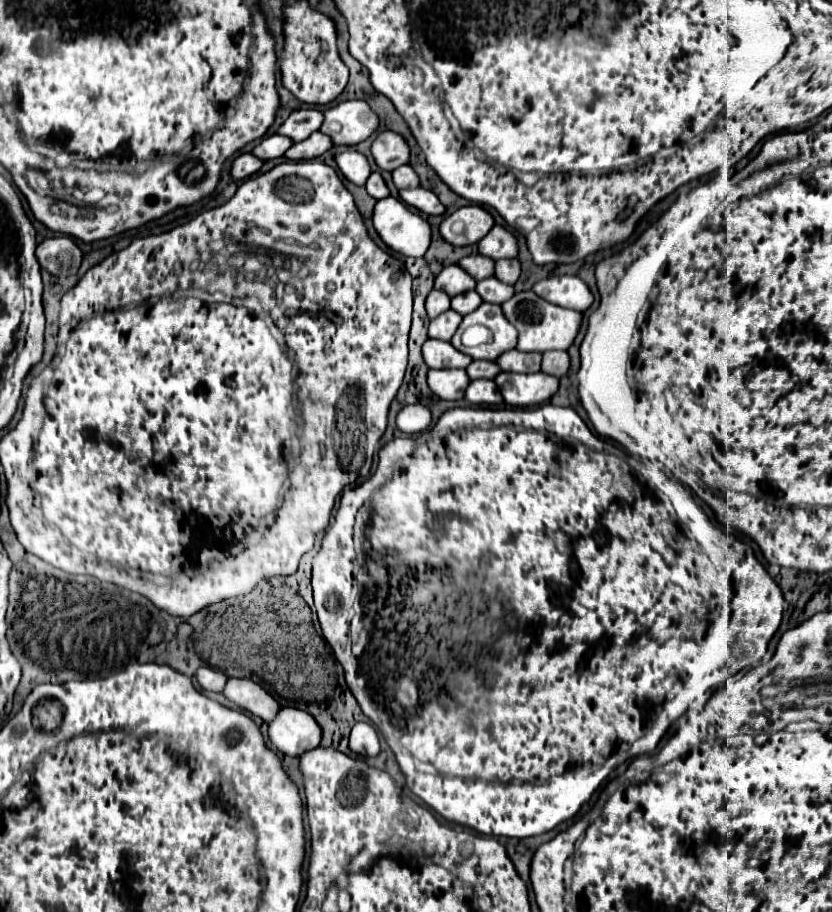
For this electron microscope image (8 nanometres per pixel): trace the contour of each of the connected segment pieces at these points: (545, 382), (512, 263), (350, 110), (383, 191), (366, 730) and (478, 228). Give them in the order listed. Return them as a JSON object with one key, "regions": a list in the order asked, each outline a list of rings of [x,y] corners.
{"regions":[[[[501,372],[495,378],[503,398],[511,406],[537,406],[547,402],[559,388],[559,378],[543,372],[511,374]]],[[[517,258],[511,260],[497,260],[495,264],[495,276],[505,284],[515,284],[521,274],[521,264]]],[[[345,100],[325,110],[321,132],[333,138],[335,144],[355,146],[367,140],[379,126],[379,116],[365,100]]],[[[373,172],[373,174],[369,176],[365,188],[367,188],[367,192],[369,192],[375,200],[381,200],[381,198],[389,196],[389,188],[385,186],[385,182],[383,182],[383,178],[381,178],[379,172]]],[[[357,722],[351,730],[349,748],[351,748],[351,752],[355,752],[359,756],[377,756],[379,754],[379,736],[377,736],[375,728],[367,722]]],[[[463,206],[451,216],[447,216],[441,224],[441,236],[453,246],[469,246],[477,244],[491,228],[493,216],[481,206]]]]}

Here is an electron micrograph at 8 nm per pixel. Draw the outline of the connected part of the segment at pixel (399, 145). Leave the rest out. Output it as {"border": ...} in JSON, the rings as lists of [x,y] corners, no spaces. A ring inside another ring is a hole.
{"border":[[[381,132],[377,134],[373,146],[371,146],[371,152],[373,152],[373,158],[377,162],[377,166],[381,170],[395,170],[403,164],[409,164],[409,146],[407,142],[395,134],[395,132]]]}

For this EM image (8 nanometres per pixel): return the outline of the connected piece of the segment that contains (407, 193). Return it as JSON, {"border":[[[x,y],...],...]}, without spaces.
{"border":[[[411,188],[411,190],[401,190],[399,192],[401,200],[407,202],[409,206],[425,212],[425,214],[431,214],[431,216],[441,216],[445,212],[445,206],[439,202],[439,198],[425,190],[425,188]]]}

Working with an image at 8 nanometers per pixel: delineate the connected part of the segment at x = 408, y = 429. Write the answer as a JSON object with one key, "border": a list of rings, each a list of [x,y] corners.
{"border":[[[409,404],[397,416],[397,426],[405,434],[419,434],[431,424],[431,412],[423,404]]]}

